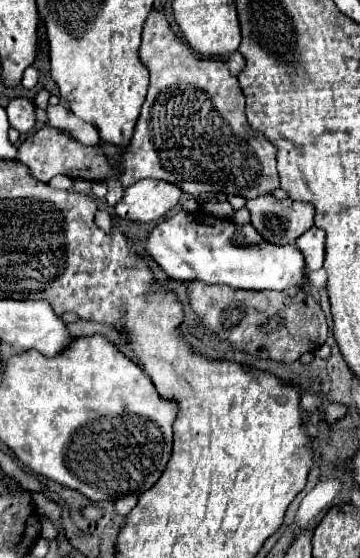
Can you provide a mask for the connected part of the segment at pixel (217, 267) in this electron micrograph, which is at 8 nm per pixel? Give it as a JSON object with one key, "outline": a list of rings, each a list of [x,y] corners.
{"outline":[[[179,211],[177,215],[165,219],[149,235],[145,249],[161,265],[161,269],[169,275],[169,279],[175,279],[175,281],[197,279],[207,285],[225,283],[233,289],[247,289],[247,291],[267,291],[267,289],[285,291],[289,287],[301,289],[305,285],[305,277],[307,277],[305,259],[295,245],[269,243],[267,239],[263,239],[263,235],[259,235],[255,231],[255,227],[251,223],[239,225],[233,219],[215,219],[215,217],[207,215],[205,211],[195,211],[189,215]]]}

